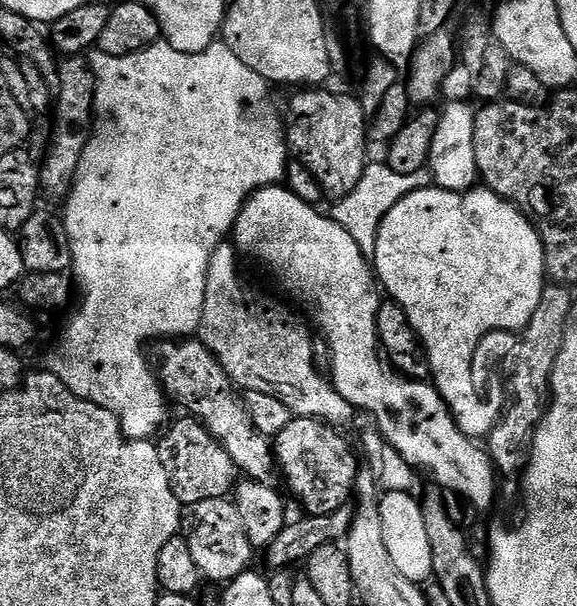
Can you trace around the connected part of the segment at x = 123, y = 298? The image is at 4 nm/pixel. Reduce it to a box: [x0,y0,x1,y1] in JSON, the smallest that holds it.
[51,39,287,441]

